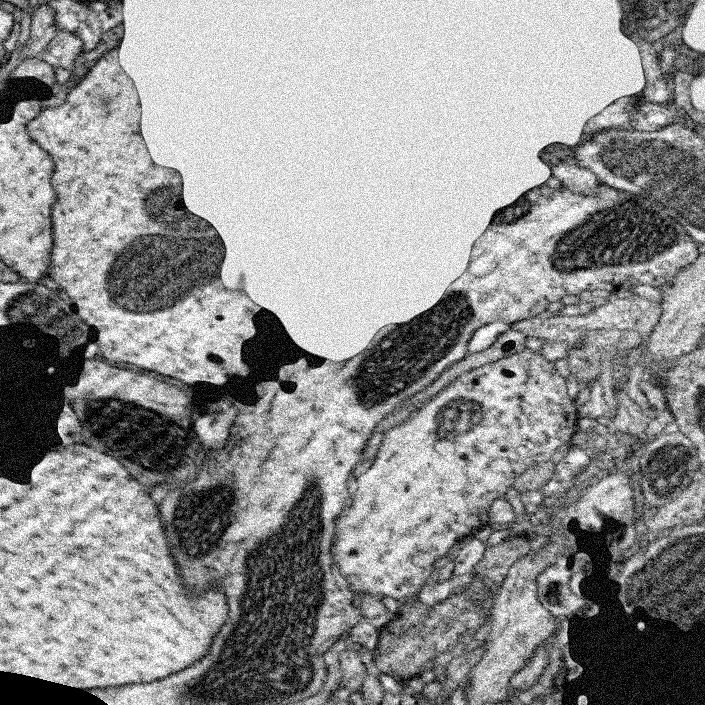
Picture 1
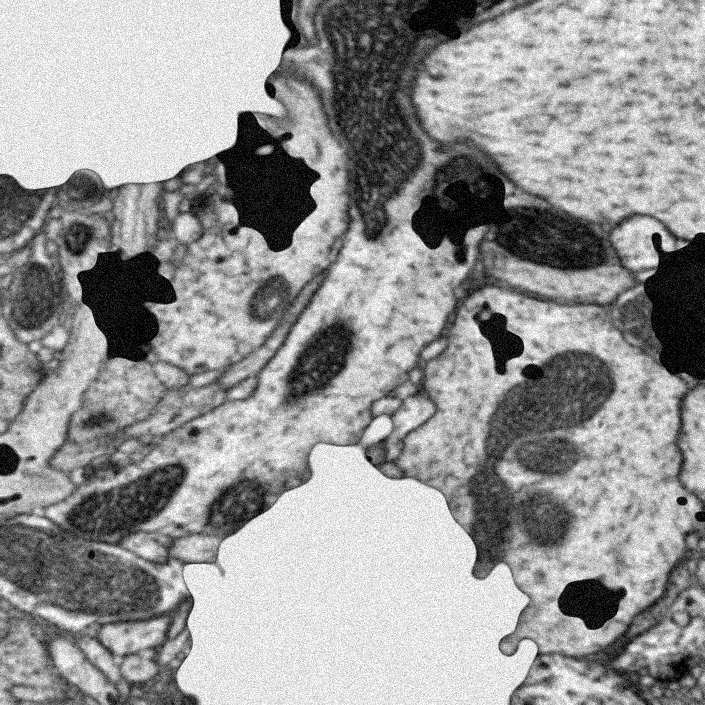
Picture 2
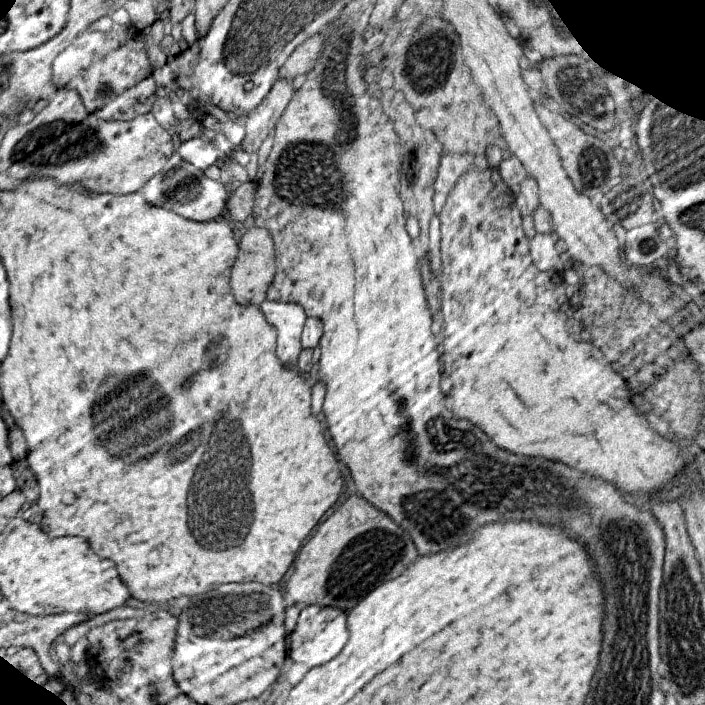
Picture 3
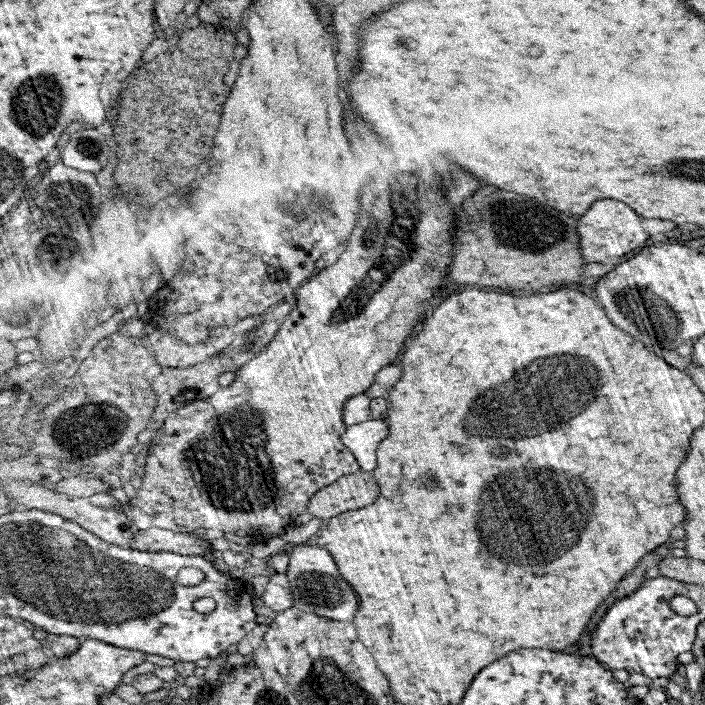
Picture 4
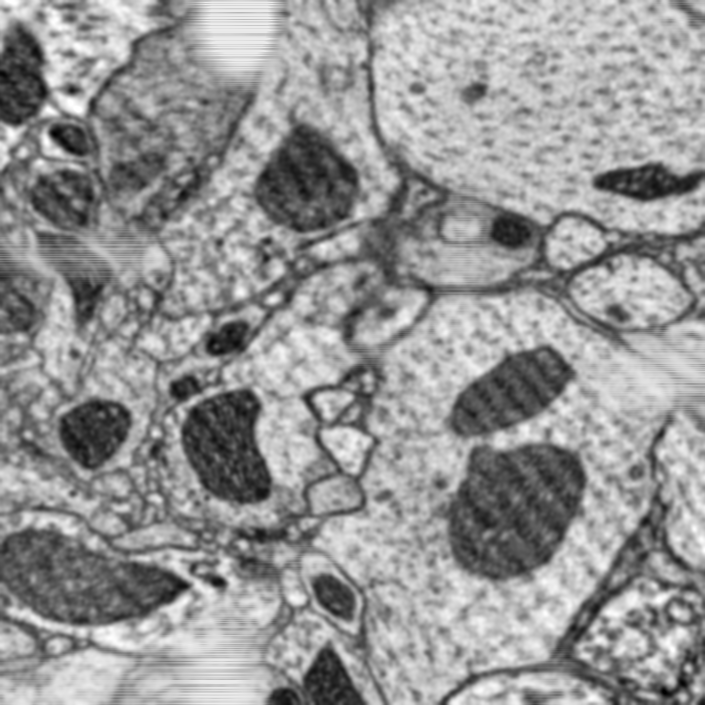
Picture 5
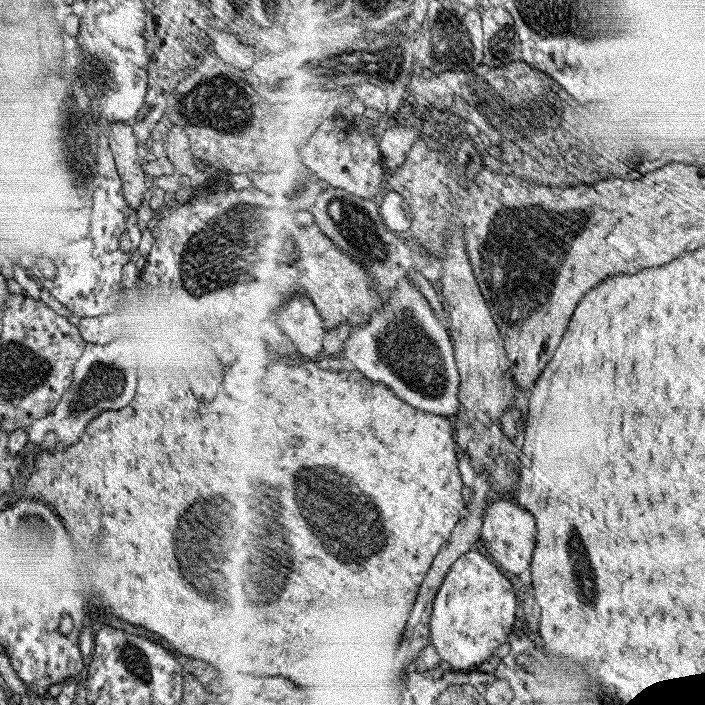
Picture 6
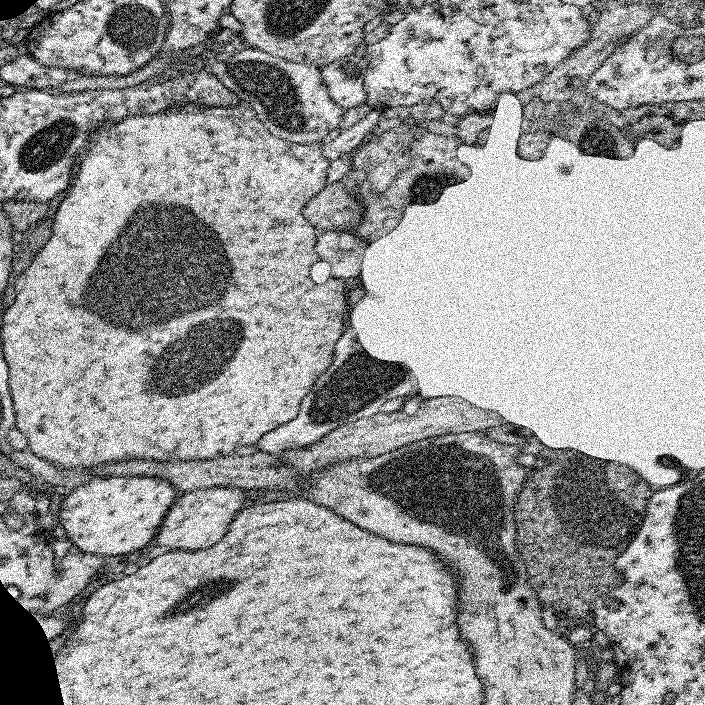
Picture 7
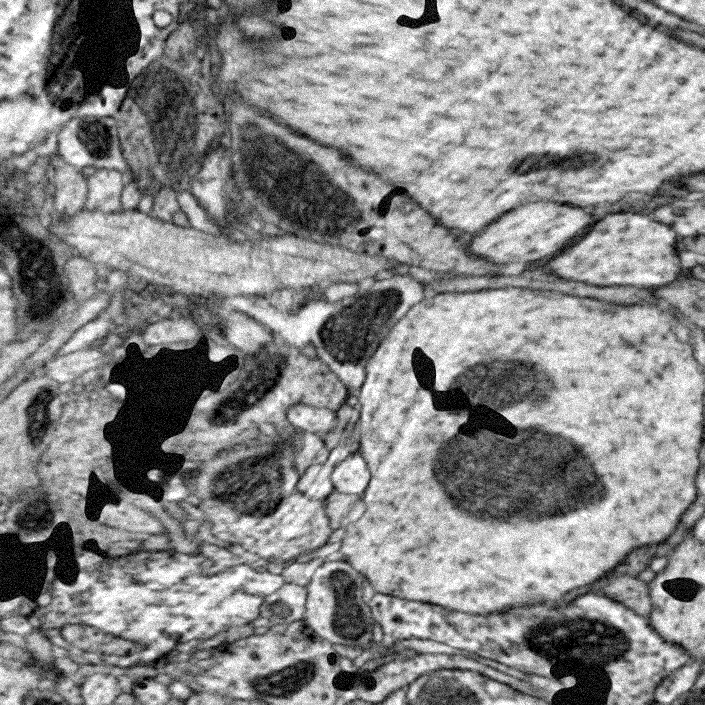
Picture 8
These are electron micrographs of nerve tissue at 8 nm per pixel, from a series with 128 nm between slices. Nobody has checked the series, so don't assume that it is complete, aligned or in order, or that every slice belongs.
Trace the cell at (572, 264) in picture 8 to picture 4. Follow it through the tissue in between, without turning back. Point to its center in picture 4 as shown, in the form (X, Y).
(668, 295)

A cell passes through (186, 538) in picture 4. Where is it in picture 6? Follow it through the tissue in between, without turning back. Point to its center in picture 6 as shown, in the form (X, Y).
(122, 142)

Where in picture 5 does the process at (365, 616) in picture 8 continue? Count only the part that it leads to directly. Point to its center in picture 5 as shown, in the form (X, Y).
(330, 591)

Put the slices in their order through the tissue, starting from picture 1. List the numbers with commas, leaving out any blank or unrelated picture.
1, 2, 3, 4, 5, 6, 7, 8

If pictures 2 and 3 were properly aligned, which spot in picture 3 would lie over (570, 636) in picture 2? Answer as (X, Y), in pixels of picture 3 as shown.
(15, 384)

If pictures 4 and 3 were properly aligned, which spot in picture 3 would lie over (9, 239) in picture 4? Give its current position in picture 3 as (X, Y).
(627, 134)

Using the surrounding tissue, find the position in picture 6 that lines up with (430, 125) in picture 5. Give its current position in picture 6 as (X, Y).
(601, 366)

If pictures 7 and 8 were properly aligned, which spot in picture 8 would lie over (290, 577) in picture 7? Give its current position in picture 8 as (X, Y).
(495, 150)

